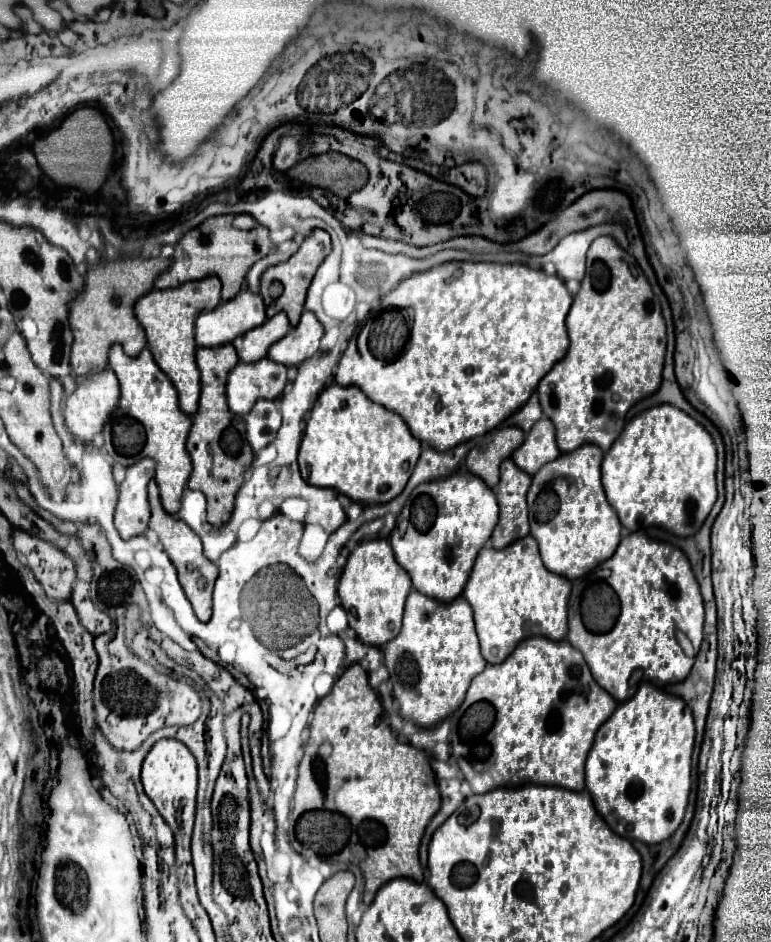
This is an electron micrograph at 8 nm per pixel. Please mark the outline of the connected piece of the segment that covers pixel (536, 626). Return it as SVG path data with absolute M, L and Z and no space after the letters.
M532 534L500 550L486 544L478 552L462 596L474 610L482 656L488 660L488 664L498 664L504 660L516 648L516 644L528 636L562 640L568 630L566 618L570 588L572 584L568 578L560 578L542 564L538 544Z

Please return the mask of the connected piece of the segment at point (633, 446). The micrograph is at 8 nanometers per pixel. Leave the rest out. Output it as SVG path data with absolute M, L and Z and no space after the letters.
M658 404L626 422L624 430L604 454L602 484L610 506L630 532L646 524L664 526L678 536L694 536L716 502L716 446L702 424L672 404Z

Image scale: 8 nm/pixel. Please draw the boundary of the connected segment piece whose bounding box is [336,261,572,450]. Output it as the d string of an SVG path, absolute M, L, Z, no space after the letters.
M450 261L450 262L460 262L460 268L458 268L458 274L450 280L450 282L446 282L444 284L444 288L442 288L442 292L438 292L438 294L432 294L430 296L430 302L428 302L428 306L416 306L416 308L412 308L414 310L414 322L412 322L412 332L410 332L410 340L406 342L406 346L404 346L404 352L394 360L394 362L384 362L384 360L364 360L362 356L360 356L360 352L358 352L358 348L356 346L348 346L346 350L344 350L344 354L342 354L342 358L340 358L340 364L338 364L338 368L336 368L336 382L338 384L342 384L342 386L350 386L350 384L354 384L354 386L358 386L372 402L376 402L376 404L382 404L384 408L388 408L388 410L394 410L394 412L398 412L404 420L406 420L406 424L408 424L408 428L410 428L410 432L418 438L418 440L422 440L422 442L426 442L426 444L430 444L432 448L438 448L438 450L446 450L446 448L454 448L458 442L462 444L462 442L468 442L470 438L476 438L476 436L482 436L482 434L486 434L488 430L492 430L494 426L498 426L506 416L510 416L516 408L520 408L528 398L530 398L530 394L532 394L532 390L538 386L538 382L540 382L540 378L566 354L566 348L568 348L568 332L566 332L566 324L564 324L564 320L566 320L566 314L568 314L568 310L570 310L570 304L572 304L572 294L566 290L566 286L564 286L564 282L562 280L558 280L558 276L550 276L550 274L546 274L544 270L534 270L534 268L530 268L530 266L526 266L526 264L518 264L518 262L514 262L514 264L500 264L500 262L471 262L471 261Z

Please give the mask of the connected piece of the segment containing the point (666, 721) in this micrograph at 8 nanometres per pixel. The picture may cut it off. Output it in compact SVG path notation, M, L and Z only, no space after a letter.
M642 684L630 700L618 704L614 714L596 732L586 760L586 790L592 794L598 814L618 836L644 844L658 844L672 836L680 826L688 804L692 748L694 720L690 708L686 708L678 696L670 696L656 684Z

